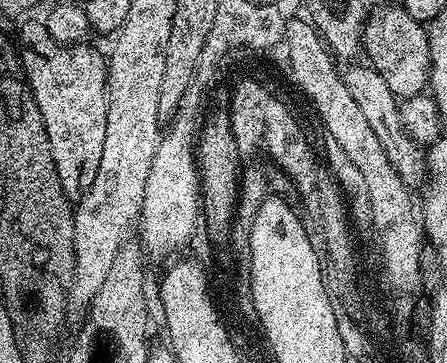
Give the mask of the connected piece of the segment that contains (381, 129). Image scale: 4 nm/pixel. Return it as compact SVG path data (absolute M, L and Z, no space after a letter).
M369 65L350 67L347 71L343 70L341 76L344 85L348 85L352 101L356 101L356 106L362 110L368 125L372 125L372 133L380 137L380 145L384 145L384 153L388 153L388 161L392 161L396 173L400 173L407 185L415 185L421 179L423 182L427 174L423 148L415 143L398 119L400 100L392 93L392 89L388 89L388 81L384 81L384 77L380 77L380 73L376 73L376 69Z

